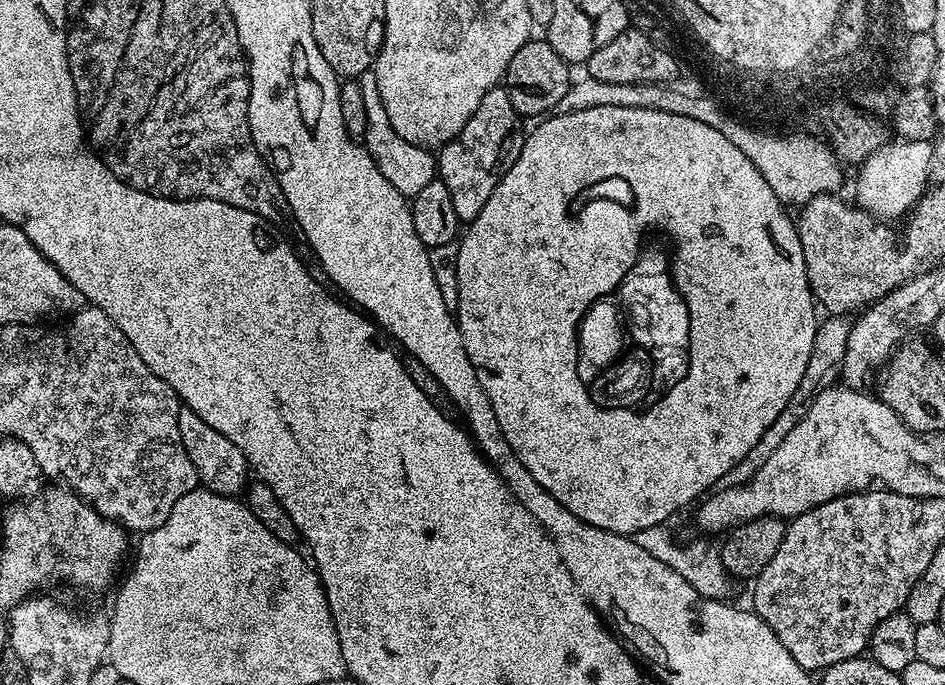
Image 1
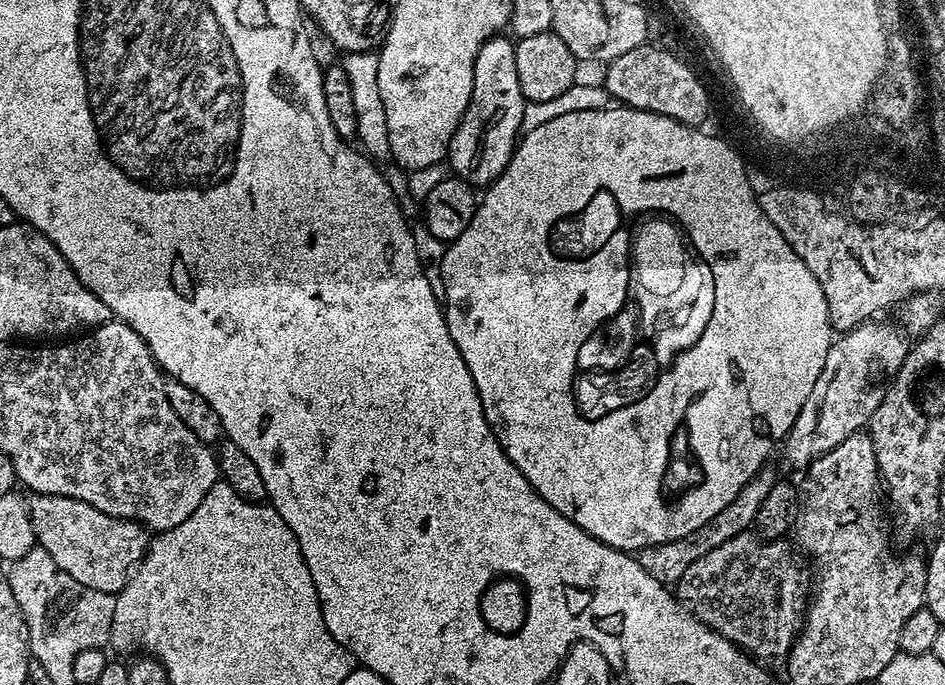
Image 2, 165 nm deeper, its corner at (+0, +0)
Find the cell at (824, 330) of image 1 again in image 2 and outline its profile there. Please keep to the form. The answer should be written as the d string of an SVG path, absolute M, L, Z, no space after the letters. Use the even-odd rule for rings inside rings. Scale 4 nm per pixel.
M771 466L761 468L756 479L751 480L746 486L742 486L738 498L734 498L734 502L730 502L730 506L726 506L726 510L714 514L714 518L710 518L710 522L706 522L706 526L694 530L691 538L641 548L638 559L642 570L646 570L646 574L658 578L666 586L675 585L676 581L682 578L682 574L686 574L686 569L692 563L698 562L698 558L710 554L710 550L714 550L714 546L722 546L722 542L730 542L730 538L745 535L755 525L759 507L762 506L763 499L777 481L778 475Z

